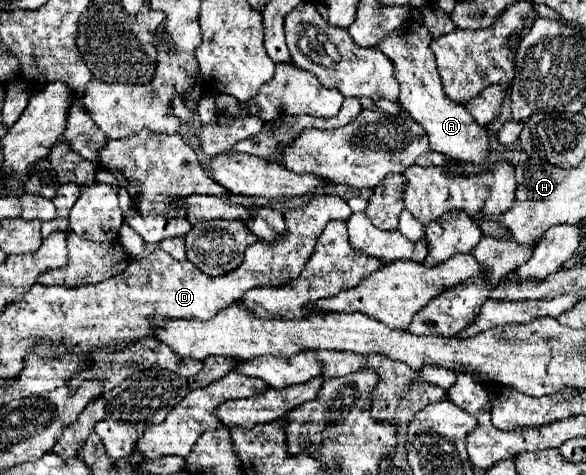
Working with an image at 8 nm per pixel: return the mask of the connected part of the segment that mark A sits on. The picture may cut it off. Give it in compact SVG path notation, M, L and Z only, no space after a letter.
M410 19L404 25L400 25L400 29L390 33L388 39L380 41L380 45L376 45L374 49L380 49L394 63L394 77L400 83L398 103L404 111L408 111L408 115L416 123L420 123L426 129L432 149L454 161L484 165L490 153L488 133L484 127L476 123L476 119L464 109L464 105L452 103L444 95L442 79L436 69L432 51L428 47L430 41L432 41L432 35L428 33L428 29L424 29L422 23Z

